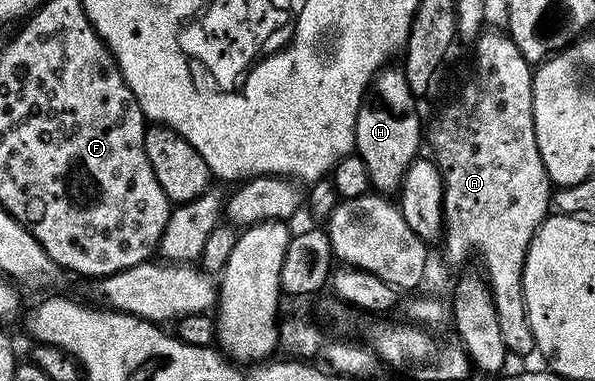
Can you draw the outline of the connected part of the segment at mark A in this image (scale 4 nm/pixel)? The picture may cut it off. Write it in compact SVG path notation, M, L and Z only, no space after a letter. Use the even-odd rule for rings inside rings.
M483 31L474 38L475 44L475 66L471 69L471 78L459 89L459 94L432 119L431 125L426 126L425 141L431 144L430 156L433 158L439 174L443 176L443 231L441 234L441 246L443 253L447 256L447 261L451 265L459 265L471 252L479 256L481 272L487 279L487 284L491 287L493 303L497 309L497 319L501 323L501 339L505 339L505 347L508 354L532 353L536 352L535 340L533 339L533 327L529 327L529 315L525 307L525 291L523 290L523 268L525 259L529 251L529 243L533 239L536 231L543 226L543 222L549 216L549 210L553 205L553 186L551 180L547 178L545 163L541 163L541 151L537 151L537 135L535 134L535 120L533 119L533 65L521 55L517 43L506 32L487 33Z

